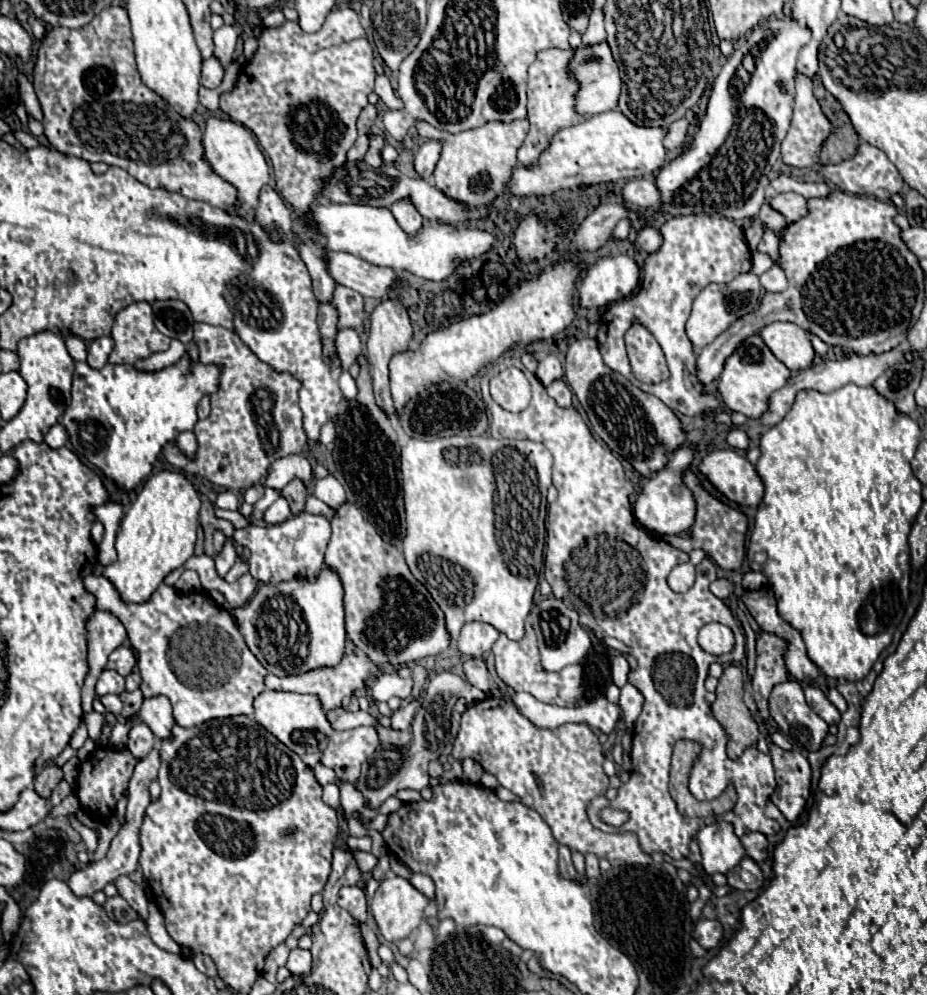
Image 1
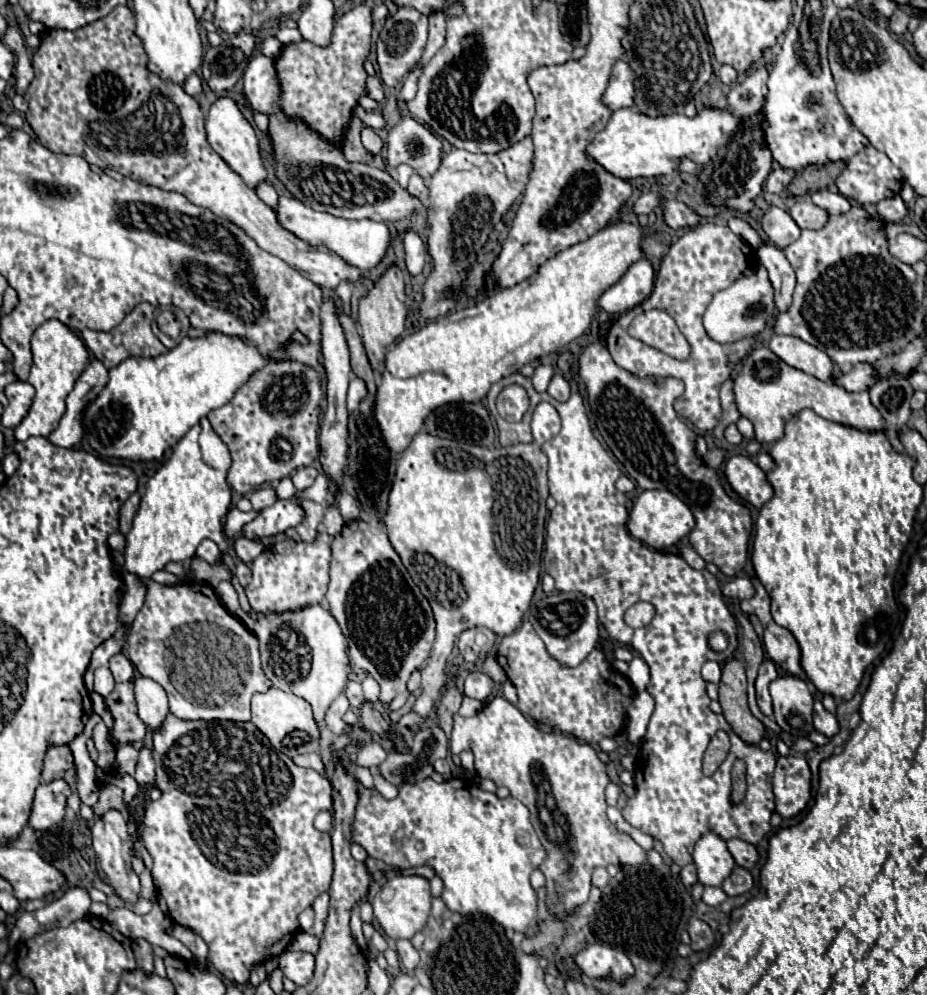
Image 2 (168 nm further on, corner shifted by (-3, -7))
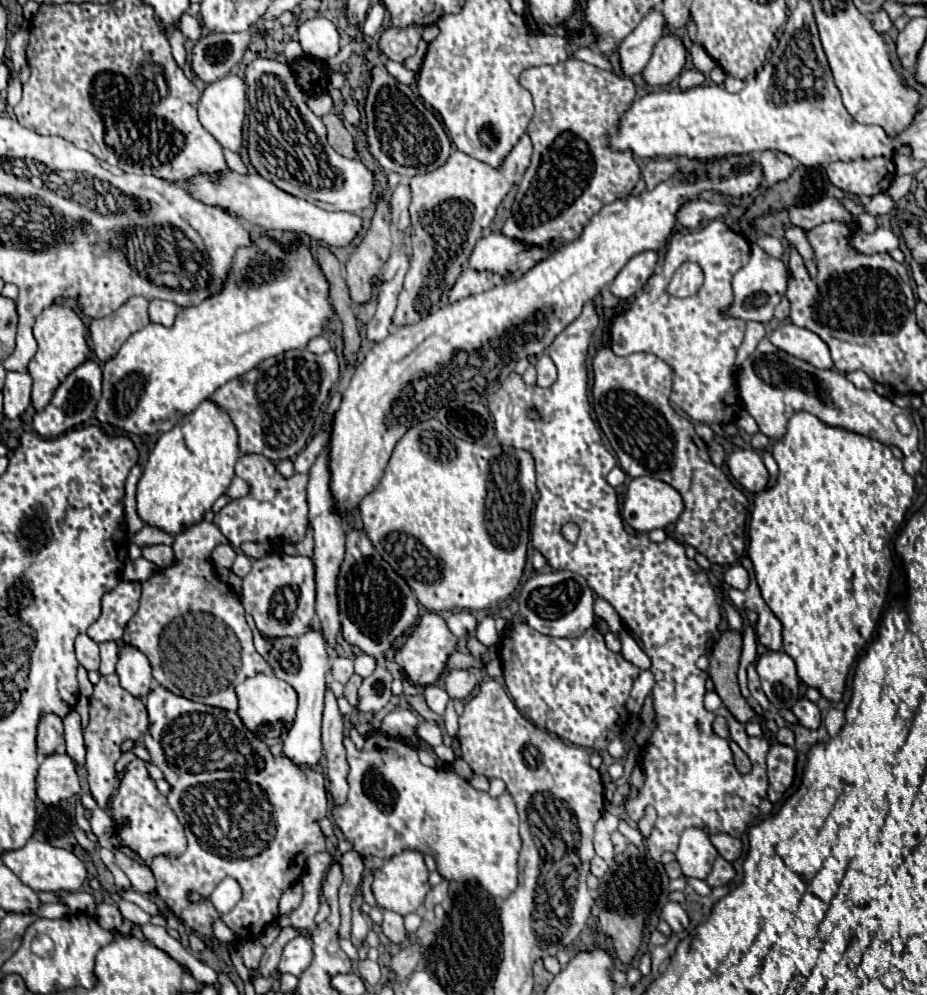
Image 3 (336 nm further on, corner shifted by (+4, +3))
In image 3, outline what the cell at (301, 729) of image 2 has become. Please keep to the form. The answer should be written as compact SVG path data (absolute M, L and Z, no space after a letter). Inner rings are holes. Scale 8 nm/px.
M259 673L257 677L251 677L249 681L237 685L237 699L237 713L255 737L261 737L261 741L265 741L269 747L275 745L275 741L283 741L283 735L291 729L297 713L297 693L289 683L277 679L275 675Z

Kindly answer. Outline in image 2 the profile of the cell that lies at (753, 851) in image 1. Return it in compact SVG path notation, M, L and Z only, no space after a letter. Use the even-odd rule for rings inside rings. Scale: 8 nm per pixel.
M728 839L726 845L728 845L728 851L732 853L736 865L740 865L740 867L744 867L744 869L752 869L752 867L756 865L756 861L758 861L758 851L756 851L754 845L744 843L742 839Z

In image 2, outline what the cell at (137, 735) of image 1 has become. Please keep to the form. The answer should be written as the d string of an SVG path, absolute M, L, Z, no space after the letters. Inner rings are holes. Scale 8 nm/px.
M144 747L140 751L140 757L138 757L138 763L136 763L136 781L140 785L152 785L154 779L156 779L156 773L154 773L154 759L152 759L152 753L148 747Z

